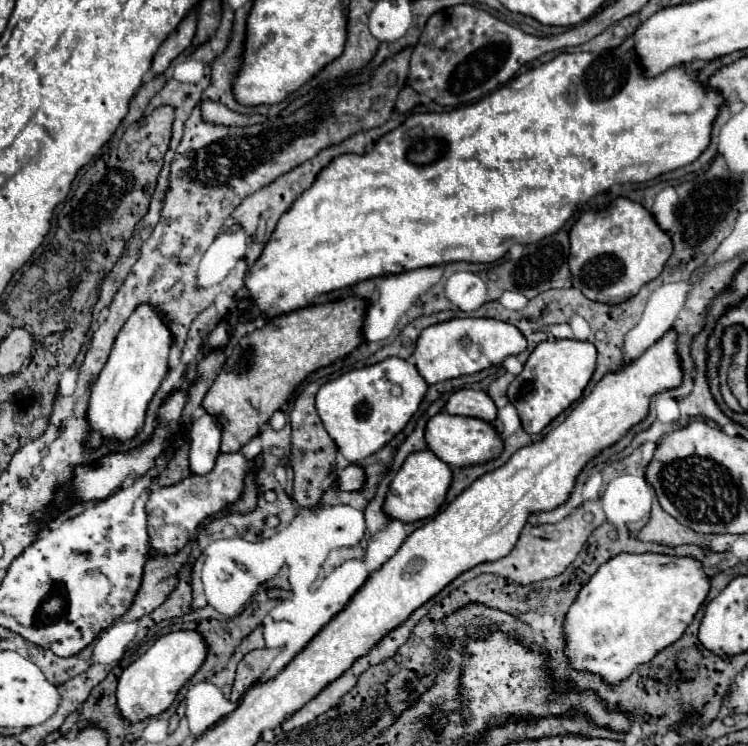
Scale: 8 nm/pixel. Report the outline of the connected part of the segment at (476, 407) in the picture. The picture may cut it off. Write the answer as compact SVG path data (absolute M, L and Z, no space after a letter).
M460 389L450 395L446 403L446 413L462 415L462 417L478 417L482 421L492 423L498 417L498 409L486 391Z

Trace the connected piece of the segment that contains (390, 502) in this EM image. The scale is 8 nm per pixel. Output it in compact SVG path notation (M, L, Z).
M430 449L422 453L412 453L404 461L404 465L400 467L390 485L390 493L386 497L386 513L390 513L392 519L398 519L402 523L434 517L446 499L450 483L452 483L452 469L444 461L440 461Z

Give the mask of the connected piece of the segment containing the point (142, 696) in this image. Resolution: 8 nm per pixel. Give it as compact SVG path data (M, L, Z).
M172 631L162 635L142 657L138 657L132 665L128 665L122 671L116 691L122 715L130 723L136 723L166 711L174 703L178 691L186 685L186 681L194 677L194 673L202 667L206 655L208 643L198 631Z

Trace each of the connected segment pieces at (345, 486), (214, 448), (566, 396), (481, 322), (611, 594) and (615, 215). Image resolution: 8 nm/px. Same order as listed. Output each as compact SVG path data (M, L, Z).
M350 463L348 467L334 471L334 477L340 491L358 491L366 485L366 473L362 465L356 465L356 463Z
M202 415L194 419L188 429L188 443L190 443L190 471L194 475L206 475L214 467L216 457L220 455L220 435L222 427L218 425L216 417Z
M554 339L540 343L524 365L524 371L508 389L510 403L518 409L522 427L528 433L540 433L554 417L578 401L596 369L596 347L590 341Z
M450 319L446 323L432 325L422 331L416 341L414 361L420 375L432 385L438 381L472 375L482 369L502 365L510 355L518 355L526 349L526 339L518 327L496 319Z
M622 553L612 557L580 589L564 617L564 657L576 671L590 671L600 675L604 683L618 685L636 667L648 663L656 653L682 637L684 629L692 623L696 611L704 603L708 589L710 577L706 577L698 561L688 557L666 557L656 553Z
M618 197L616 203L608 209L608 213L586 211L570 229L570 257L568 265L572 271L572 285L580 289L588 299L616 305L630 297L634 297L642 285L658 277L672 253L672 241L666 231L662 231L656 219L640 205L630 199Z

